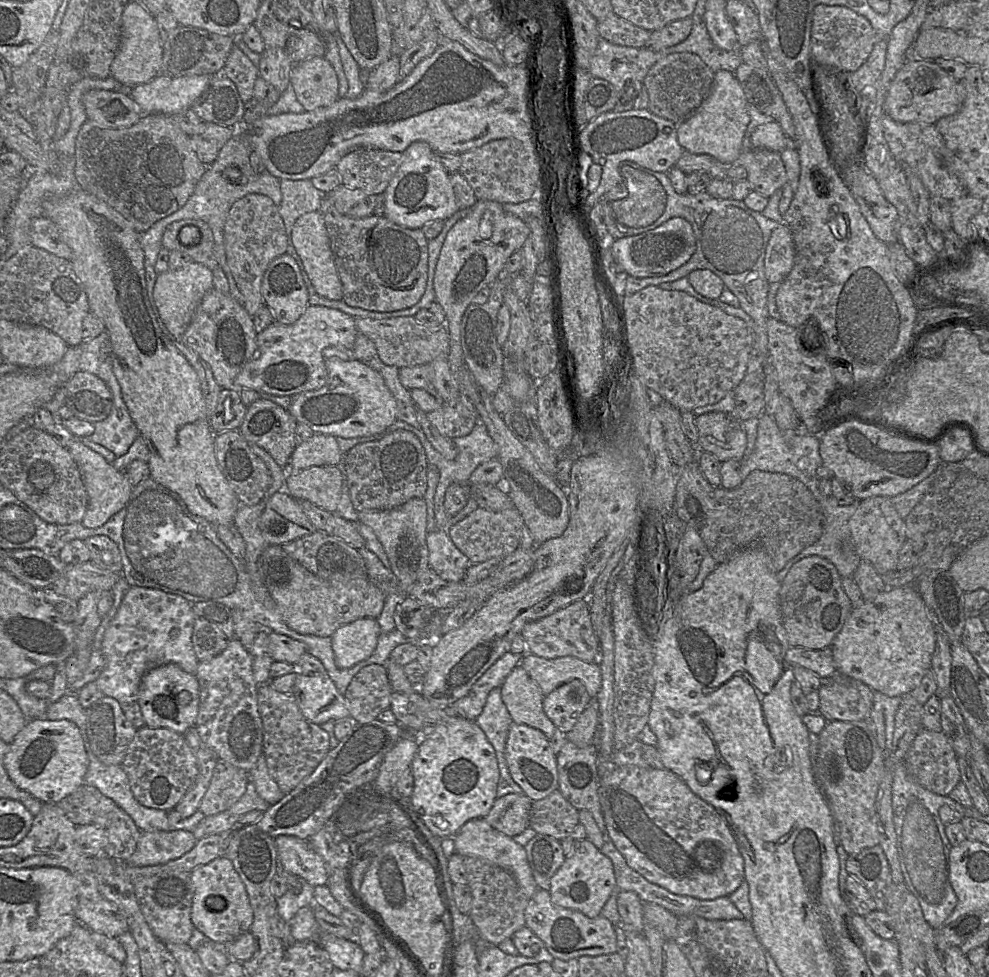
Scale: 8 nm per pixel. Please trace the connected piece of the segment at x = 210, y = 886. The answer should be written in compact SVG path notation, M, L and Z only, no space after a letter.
M225 856L199 865L191 871L194 896L191 921L196 930L213 942L228 943L249 931L254 914L243 881Z

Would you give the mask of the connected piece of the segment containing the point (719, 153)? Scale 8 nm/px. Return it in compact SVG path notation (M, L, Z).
M717 71L706 98L692 114L678 123L677 140L685 151L708 154L726 164L737 163L744 150L749 121L748 103L734 73Z

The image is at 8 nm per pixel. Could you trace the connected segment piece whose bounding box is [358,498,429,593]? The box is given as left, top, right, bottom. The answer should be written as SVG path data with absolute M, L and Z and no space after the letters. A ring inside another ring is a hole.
M412 498L389 510L360 511L358 516L358 520L369 526L382 544L389 560L389 569L400 585L400 592L406 593L419 575L429 567L426 544L427 504L424 498Z

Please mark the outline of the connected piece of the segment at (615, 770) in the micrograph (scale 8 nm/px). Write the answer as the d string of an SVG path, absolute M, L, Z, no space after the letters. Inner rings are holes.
M598 754L597 771L599 779L598 797L604 816L606 836L613 842L632 869L649 882L665 888L673 894L700 900L714 900L719 897L729 896L741 885L744 881L744 859L726 819L712 805L694 794L680 777L661 767L642 768L634 765L615 765L611 761L599 762Z

